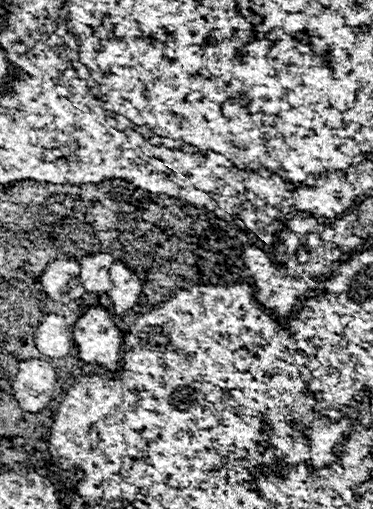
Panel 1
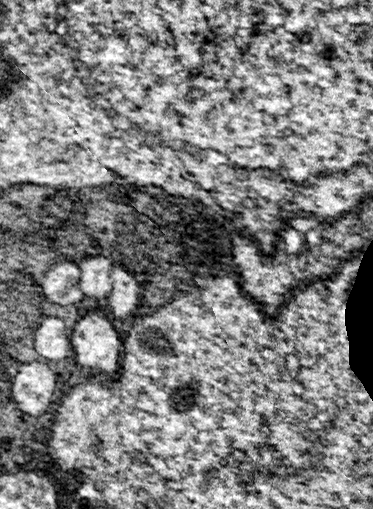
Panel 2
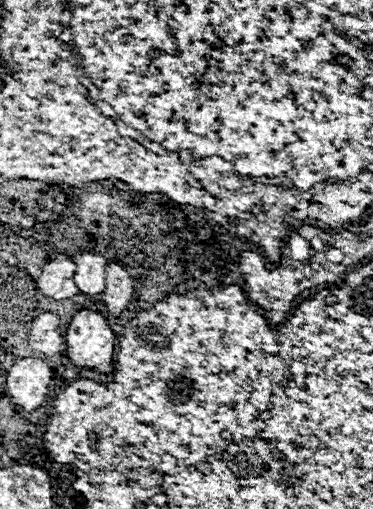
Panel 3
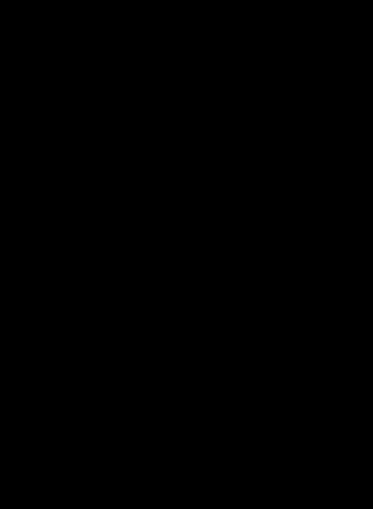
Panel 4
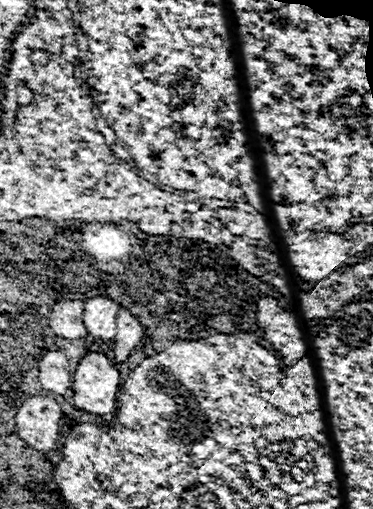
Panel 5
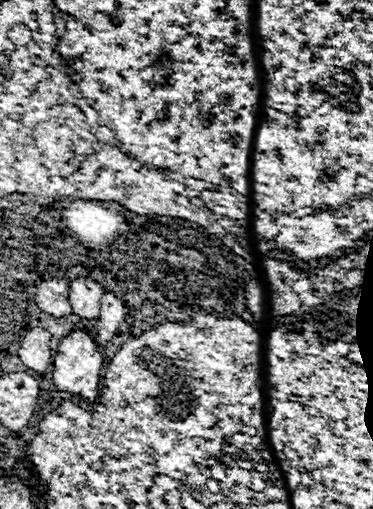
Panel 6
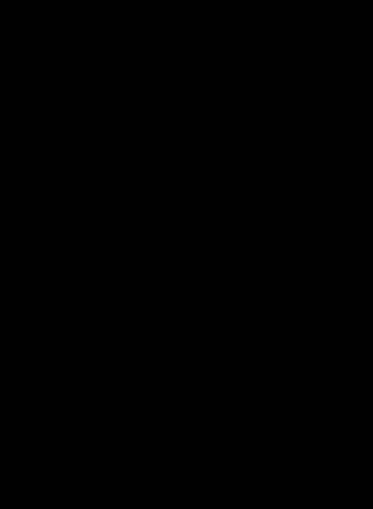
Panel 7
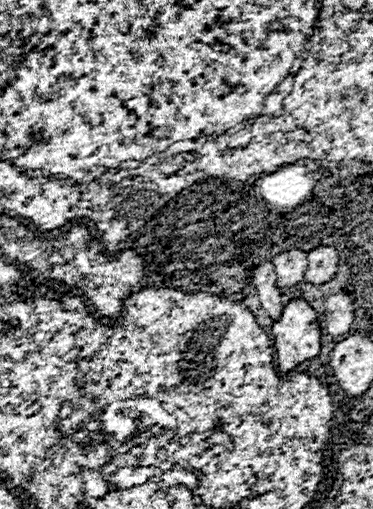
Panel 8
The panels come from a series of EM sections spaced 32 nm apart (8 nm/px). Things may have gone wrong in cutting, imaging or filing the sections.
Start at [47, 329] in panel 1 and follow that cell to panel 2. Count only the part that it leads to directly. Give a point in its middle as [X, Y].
[52, 342]

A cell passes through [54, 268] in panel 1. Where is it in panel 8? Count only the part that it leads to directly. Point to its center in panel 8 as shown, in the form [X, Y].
[323, 262]

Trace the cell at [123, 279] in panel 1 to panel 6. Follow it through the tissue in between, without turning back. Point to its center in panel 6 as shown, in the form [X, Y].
[112, 310]

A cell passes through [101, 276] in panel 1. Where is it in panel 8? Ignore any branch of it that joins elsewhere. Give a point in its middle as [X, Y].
[290, 266]

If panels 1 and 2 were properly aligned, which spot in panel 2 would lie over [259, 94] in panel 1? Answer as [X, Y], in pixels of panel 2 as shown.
[260, 93]

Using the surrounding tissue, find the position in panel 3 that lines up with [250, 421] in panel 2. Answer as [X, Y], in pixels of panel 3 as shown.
[244, 415]

